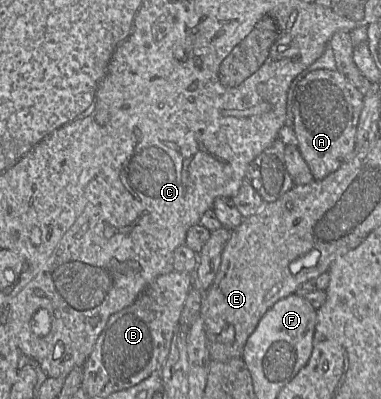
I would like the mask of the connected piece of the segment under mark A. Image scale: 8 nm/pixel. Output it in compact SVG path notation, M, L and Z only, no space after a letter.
M303 71L291 83L287 97L286 124L297 137L297 147L315 180L336 171L355 153L357 126L363 108L363 95L339 71Z

